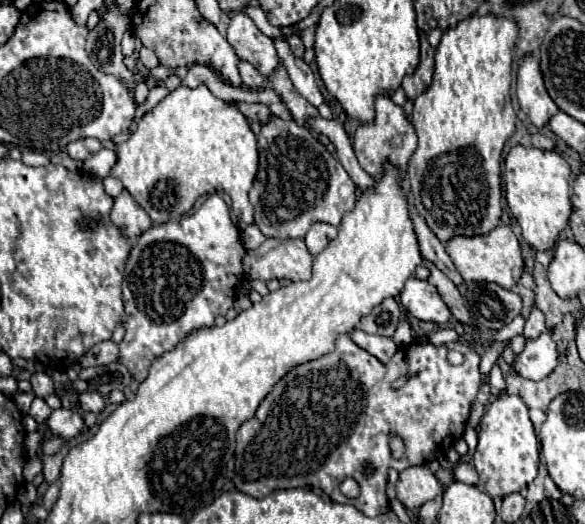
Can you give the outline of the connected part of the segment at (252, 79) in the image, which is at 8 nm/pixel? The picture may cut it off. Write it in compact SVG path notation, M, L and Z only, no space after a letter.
M239 61L239 75L241 75L241 81L247 85L247 87L253 87L253 89L259 89L259 87L265 87L269 81L247 61Z

